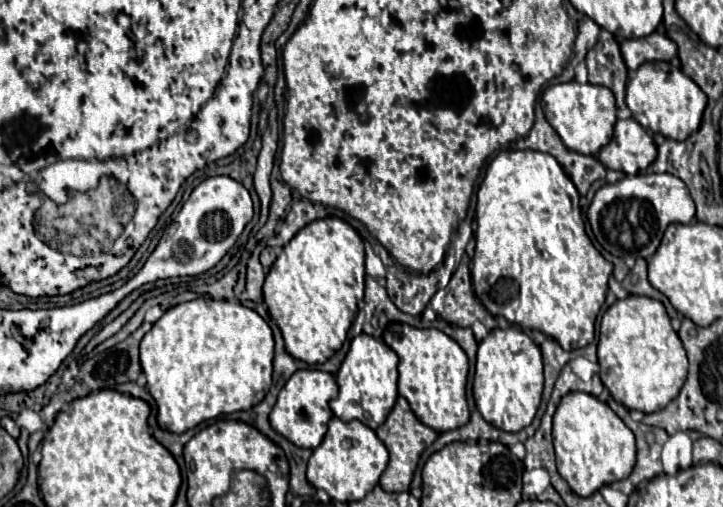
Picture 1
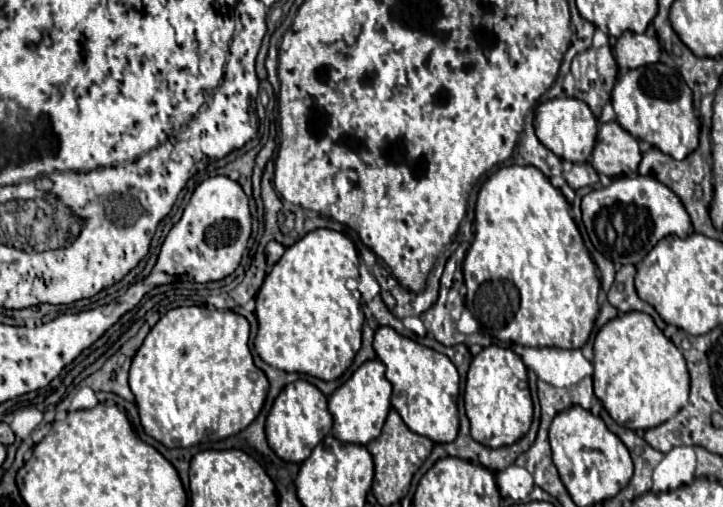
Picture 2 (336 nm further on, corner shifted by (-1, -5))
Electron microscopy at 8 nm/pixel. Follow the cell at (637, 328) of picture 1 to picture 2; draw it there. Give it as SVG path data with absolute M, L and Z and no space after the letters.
M642 311L610 319L594 341L594 393L614 421L628 429L650 429L668 421L688 401L688 369L678 347Z

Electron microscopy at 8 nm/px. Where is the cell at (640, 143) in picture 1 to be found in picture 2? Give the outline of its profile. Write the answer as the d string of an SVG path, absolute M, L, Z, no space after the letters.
M616 121L602 123L592 152L592 167L608 177L635 173L642 159L639 142Z

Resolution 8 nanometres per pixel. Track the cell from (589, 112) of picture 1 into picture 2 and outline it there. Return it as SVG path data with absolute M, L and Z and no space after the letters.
M562 95L562 97L556 97L556 99L540 103L536 107L534 127L536 127L538 139L550 151L554 151L560 159L566 159L566 161L572 161L572 163L586 163L586 161L590 161L592 149L594 149L594 143L596 143L598 121L596 121L594 113L592 113L592 109L584 101Z

